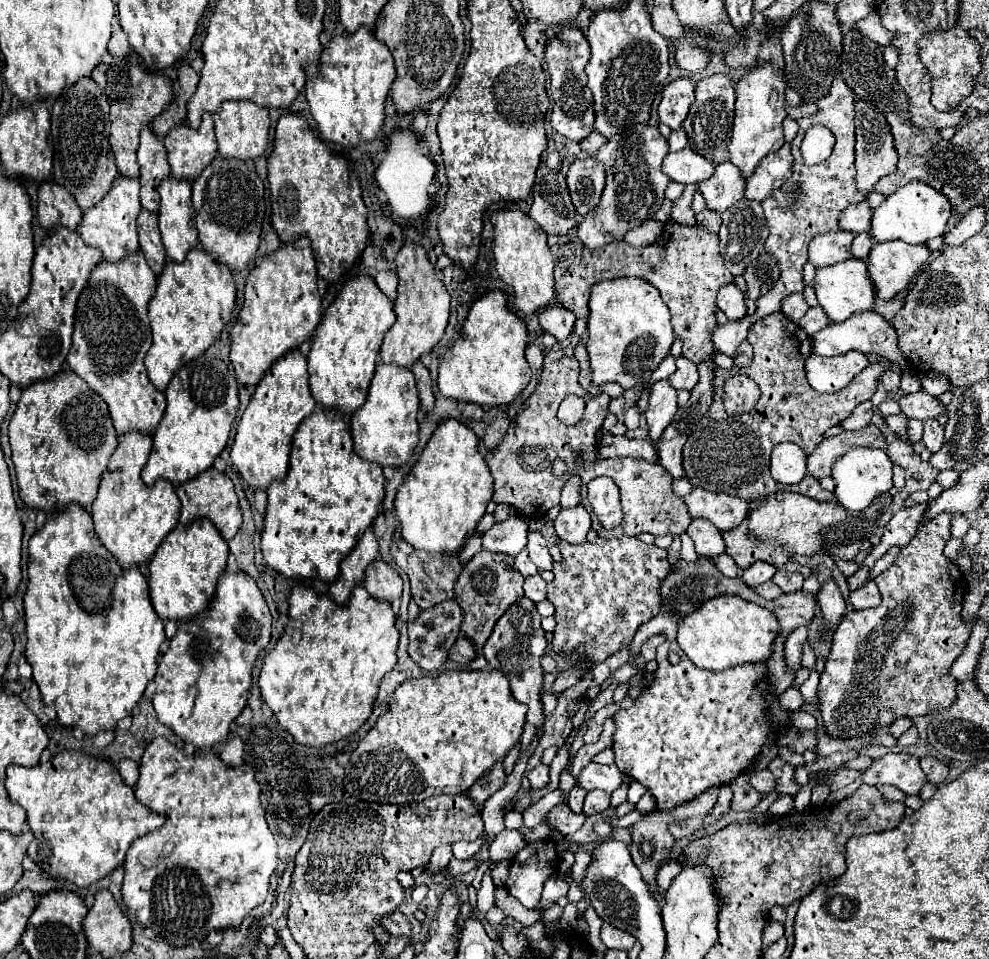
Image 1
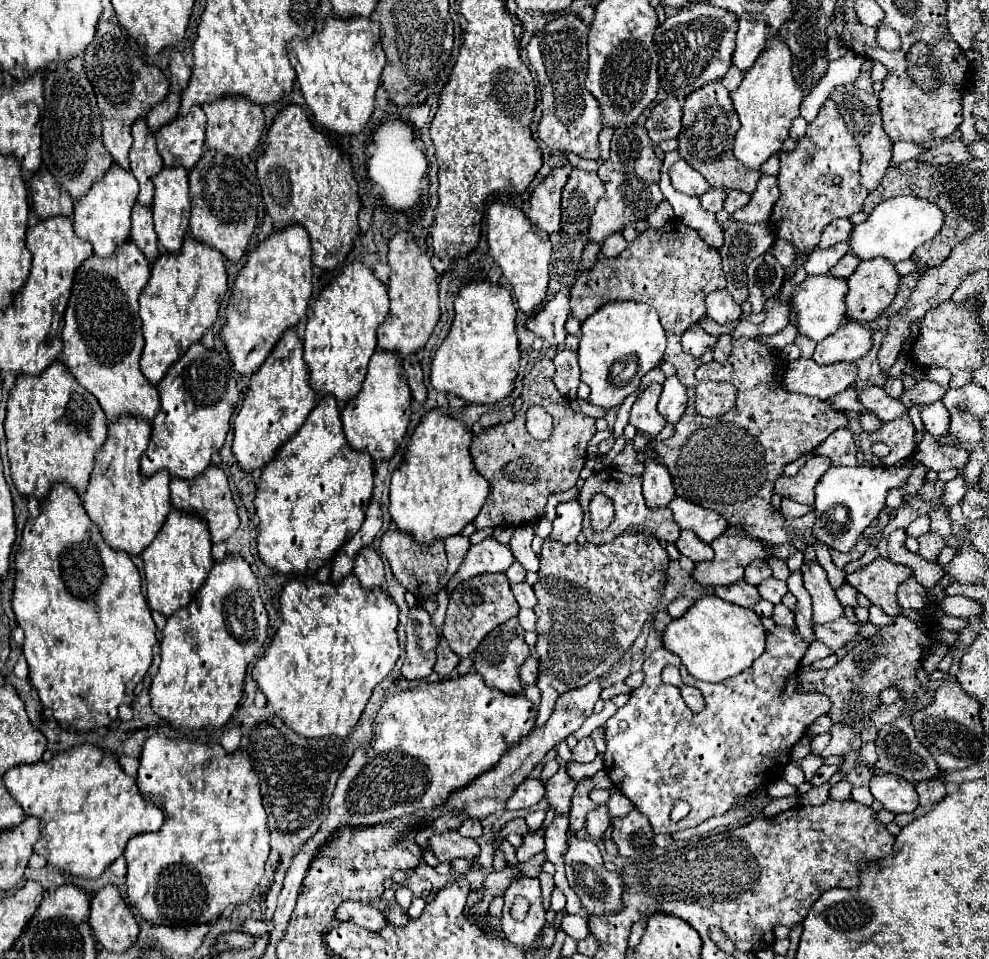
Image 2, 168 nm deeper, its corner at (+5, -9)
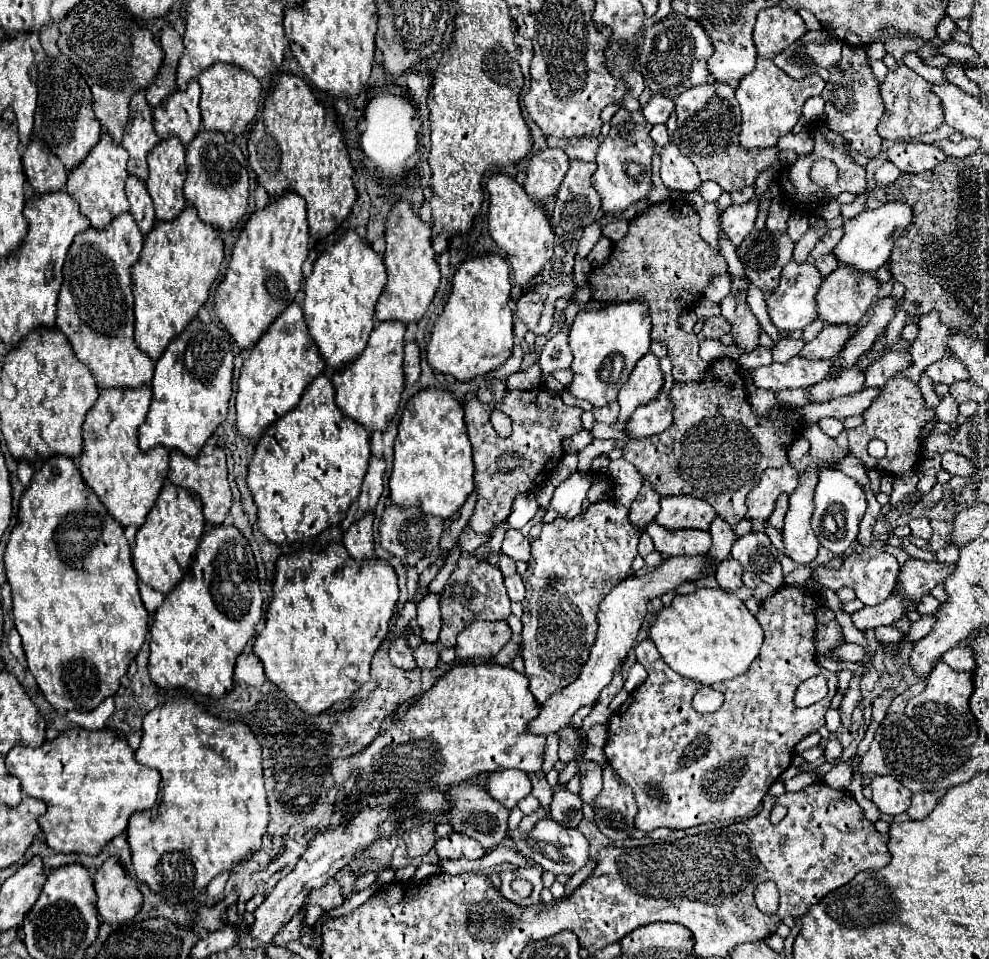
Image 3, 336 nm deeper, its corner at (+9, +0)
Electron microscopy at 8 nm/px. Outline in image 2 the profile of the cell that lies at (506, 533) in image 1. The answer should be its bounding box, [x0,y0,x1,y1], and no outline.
[446,537,514,595]

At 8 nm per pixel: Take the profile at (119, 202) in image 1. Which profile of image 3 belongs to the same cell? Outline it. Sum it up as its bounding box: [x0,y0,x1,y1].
[66,134,128,230]

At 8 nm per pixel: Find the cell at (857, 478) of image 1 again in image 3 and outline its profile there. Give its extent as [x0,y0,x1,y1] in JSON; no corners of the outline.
[812,468,866,554]

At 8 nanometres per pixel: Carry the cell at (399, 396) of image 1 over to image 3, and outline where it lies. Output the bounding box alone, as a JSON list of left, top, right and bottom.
[332,322,406,432]

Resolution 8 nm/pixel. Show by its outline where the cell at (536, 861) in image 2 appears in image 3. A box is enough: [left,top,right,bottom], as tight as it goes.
[530,770,554,808]

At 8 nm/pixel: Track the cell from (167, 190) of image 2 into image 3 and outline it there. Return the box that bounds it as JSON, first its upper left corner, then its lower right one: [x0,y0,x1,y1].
[146,142,186,222]

